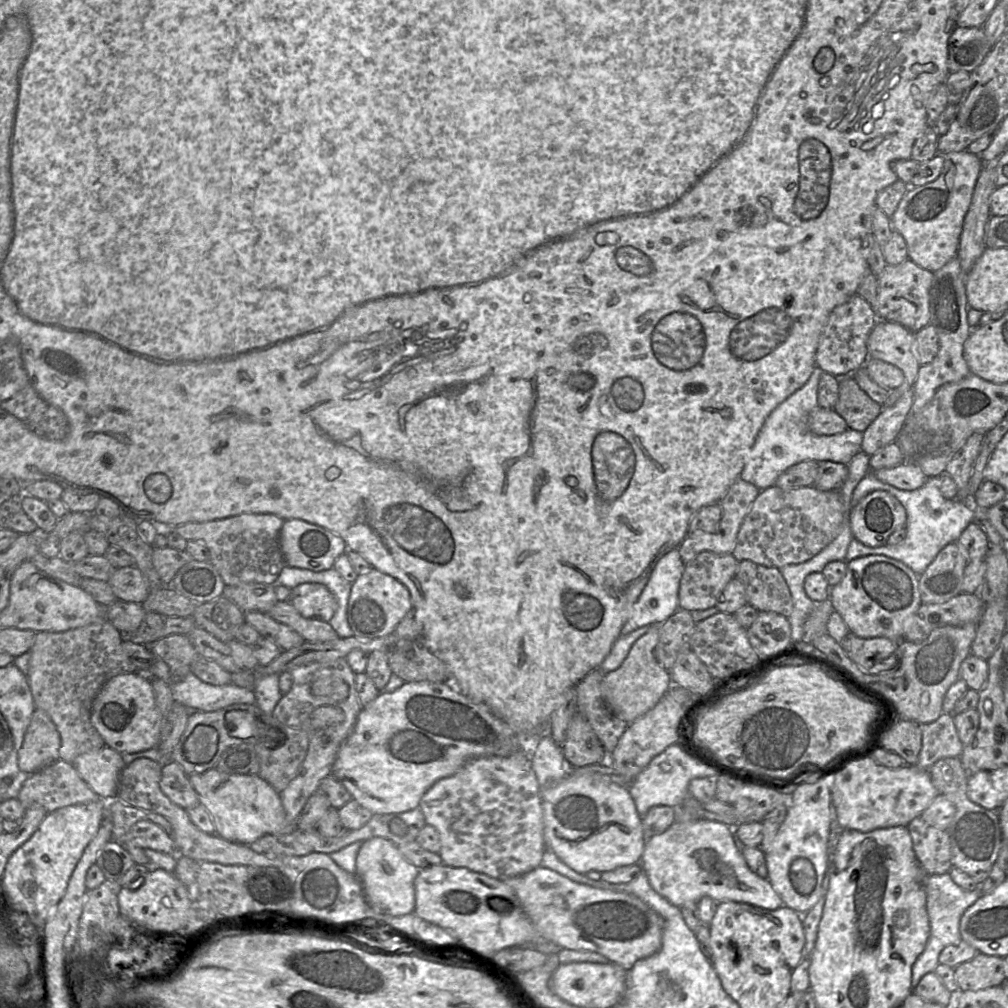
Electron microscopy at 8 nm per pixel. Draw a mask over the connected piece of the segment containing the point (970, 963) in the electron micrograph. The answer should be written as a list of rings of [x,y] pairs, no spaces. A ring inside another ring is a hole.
[[[980,952],[954,970],[961,991],[977,991],[1001,986],[1007,979],[1004,958]]]

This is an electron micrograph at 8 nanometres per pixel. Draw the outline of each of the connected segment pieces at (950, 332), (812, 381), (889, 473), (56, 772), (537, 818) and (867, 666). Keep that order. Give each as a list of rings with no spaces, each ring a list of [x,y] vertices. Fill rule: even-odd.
[[[956,256],[933,274],[930,289],[930,324],[936,329],[939,350],[931,363],[920,366],[913,387],[914,401],[911,411],[919,411],[925,407],[944,384],[959,382],[971,374],[964,357],[964,344],[972,331],[968,324],[967,275],[962,271]]]
[[[817,365],[803,387],[780,403],[767,417],[750,450],[740,478],[760,490],[775,485],[778,476],[789,467],[806,461],[832,461],[848,465],[861,451],[863,433],[848,428],[834,435],[817,435],[808,428],[810,413],[818,406],[818,384],[823,370]]]
[[[900,463],[893,468],[882,468],[873,471],[880,481],[900,490],[912,491],[921,488],[928,477],[915,463]]]
[[[60,759],[29,775],[16,799],[25,809],[38,803],[44,807],[47,813],[70,805],[87,804],[101,800],[99,795],[81,778],[72,763]]]
[[[516,751],[506,757],[488,756],[468,761],[452,776],[442,778],[435,782],[422,796],[418,808],[421,809],[426,824],[433,826],[438,832],[440,839],[440,851],[438,854],[441,857],[442,865],[450,867],[464,867],[473,872],[482,873],[496,879],[507,879],[520,876],[540,866],[543,853],[545,851],[540,786],[535,772],[532,769],[530,758],[522,751]]]
[[[849,632],[840,644],[852,661],[872,675],[890,671],[898,663],[898,641],[885,637],[861,638]]]

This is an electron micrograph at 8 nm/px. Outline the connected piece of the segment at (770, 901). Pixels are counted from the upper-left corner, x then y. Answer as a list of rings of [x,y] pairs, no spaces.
[[[704,819],[674,822],[663,833],[647,839],[640,864],[652,888],[677,907],[681,907],[686,902],[697,903],[704,896],[709,896],[718,903],[734,901],[769,910],[784,905],[768,878],[761,878],[749,868],[730,828],[722,822]]]

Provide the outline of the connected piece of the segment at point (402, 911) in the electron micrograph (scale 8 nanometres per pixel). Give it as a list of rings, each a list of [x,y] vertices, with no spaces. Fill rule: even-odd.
[[[374,837],[362,842],[356,857],[358,877],[368,903],[377,911],[399,917],[414,912],[414,881],[420,869],[407,861],[391,841]]]

